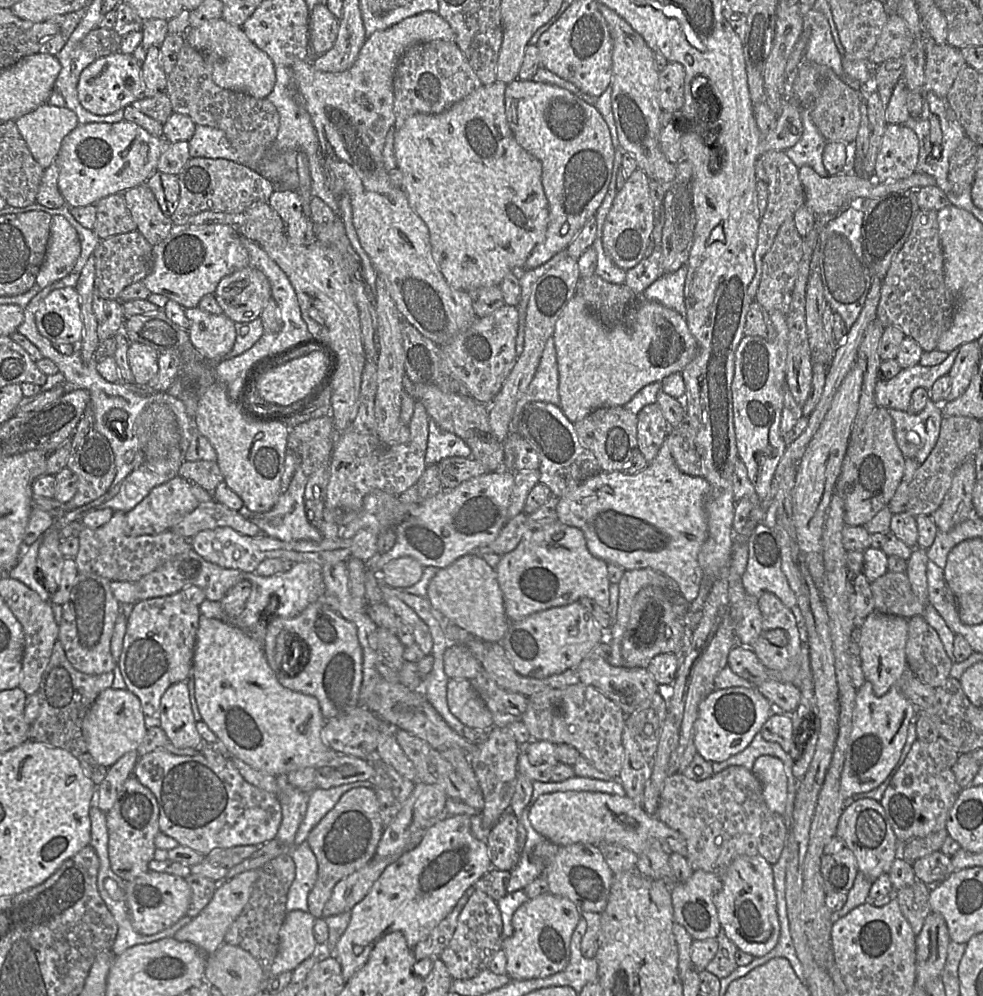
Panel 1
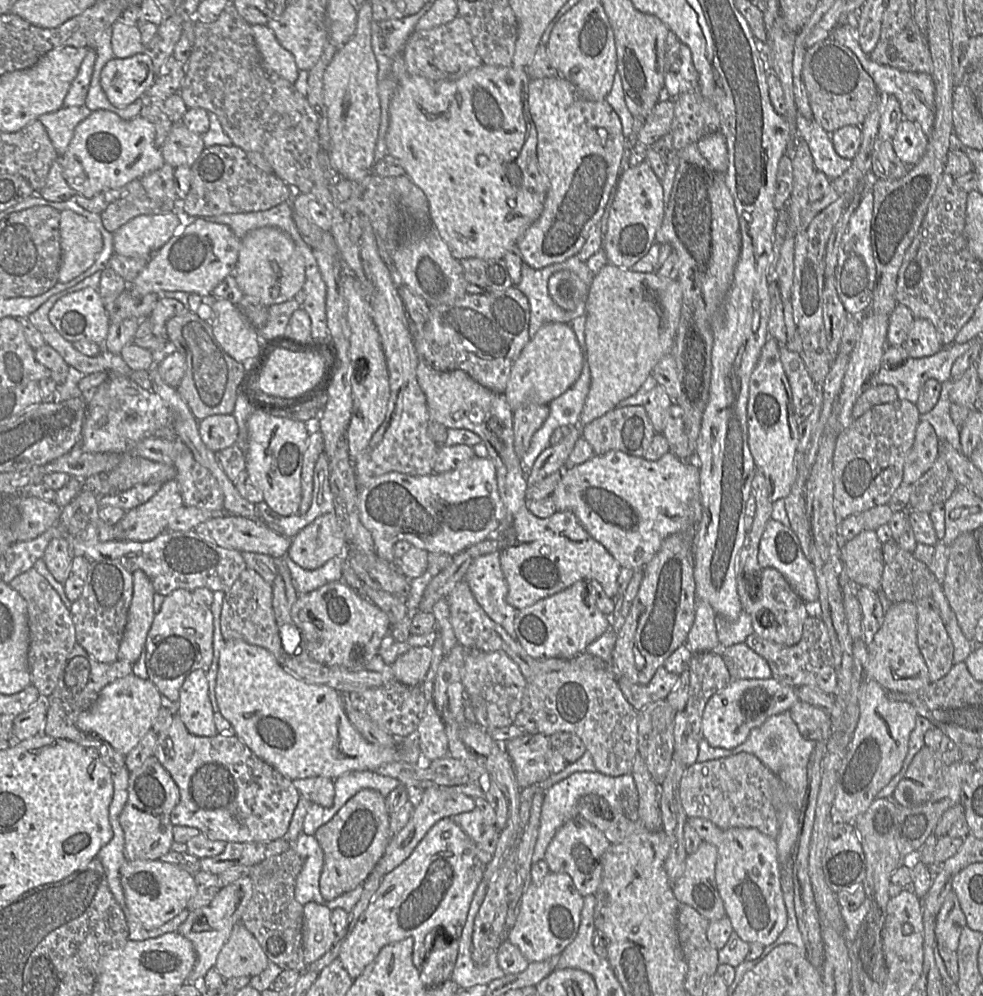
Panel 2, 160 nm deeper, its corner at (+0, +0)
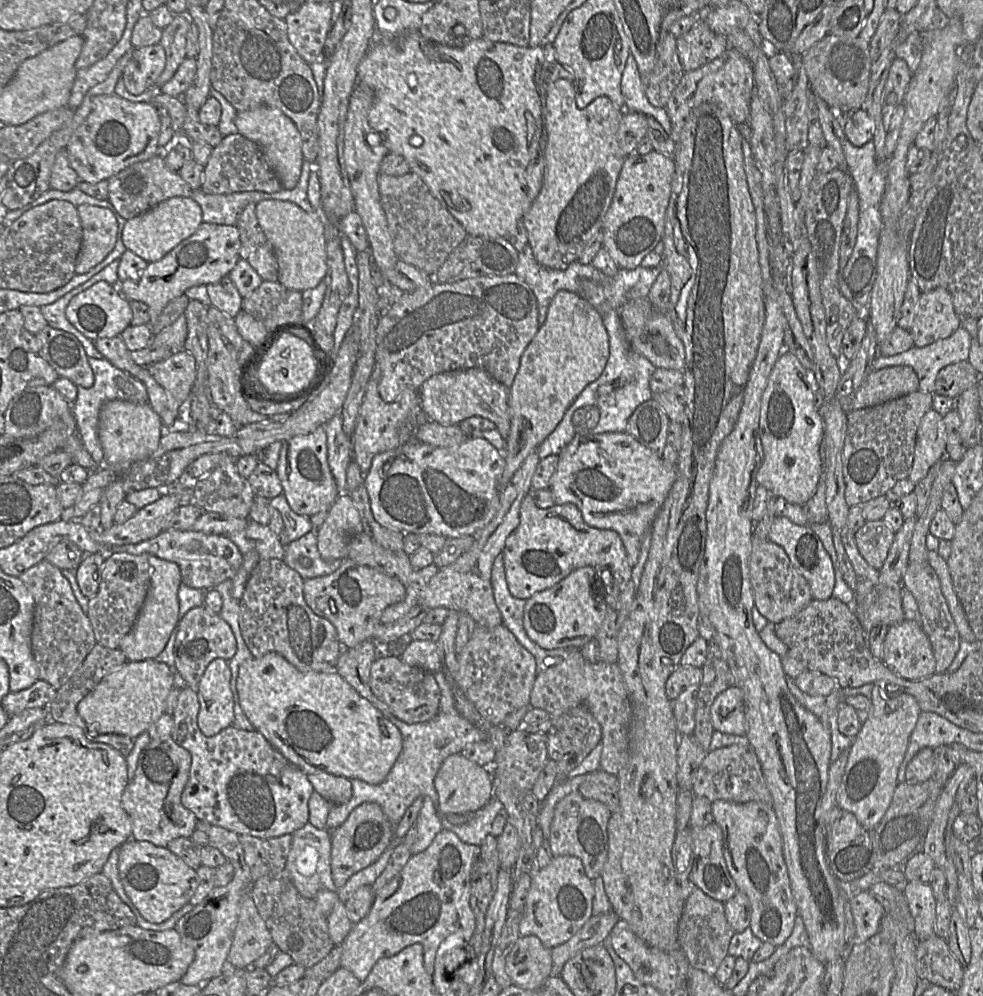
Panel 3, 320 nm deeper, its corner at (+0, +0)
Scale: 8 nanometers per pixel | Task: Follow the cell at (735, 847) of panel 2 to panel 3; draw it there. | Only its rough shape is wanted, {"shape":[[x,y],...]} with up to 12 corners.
{"shape":[[712,803],[749,928],[782,945],[798,911],[773,807]]}

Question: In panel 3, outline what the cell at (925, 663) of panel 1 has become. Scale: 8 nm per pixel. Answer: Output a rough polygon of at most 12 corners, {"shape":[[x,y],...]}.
{"shape":[[927,561],[908,563],[913,594],[932,645],[935,673],[947,672],[961,637]]}

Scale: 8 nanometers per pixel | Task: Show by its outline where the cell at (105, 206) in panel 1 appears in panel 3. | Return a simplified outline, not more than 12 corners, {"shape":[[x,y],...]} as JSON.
{"shape":[[160,153],[108,179],[124,219],[192,188]]}

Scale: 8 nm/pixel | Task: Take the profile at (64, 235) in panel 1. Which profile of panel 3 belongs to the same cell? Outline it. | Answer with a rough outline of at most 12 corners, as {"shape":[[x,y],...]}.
{"shape":[[77,206],[83,238],[75,272],[114,249],[118,222],[104,207]]}

